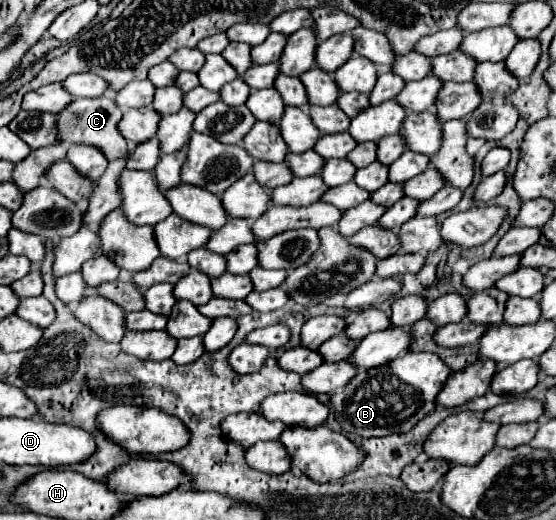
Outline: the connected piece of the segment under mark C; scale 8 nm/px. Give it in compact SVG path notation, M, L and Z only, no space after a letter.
M106 97L74 99L64 111L58 113L58 131L62 143L84 143L98 147L110 161L122 157L128 151L128 141L118 131L118 119L122 119L120 107Z

